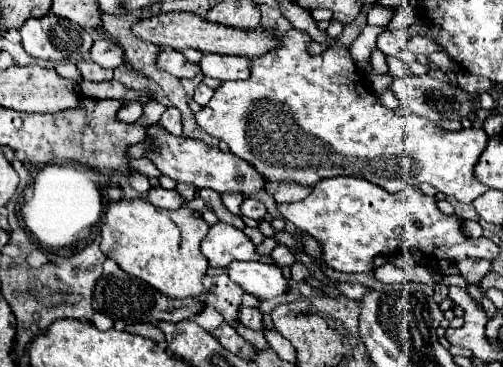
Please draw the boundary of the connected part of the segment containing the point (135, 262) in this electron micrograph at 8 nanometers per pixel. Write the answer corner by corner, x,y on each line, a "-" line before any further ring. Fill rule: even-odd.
146,198
112,202
102,224
102,252
116,264
140,280
154,286
168,298
196,298
208,302
210,290
202,284
208,272
208,260
200,250
200,242
210,226
192,208
164,210
150,204

